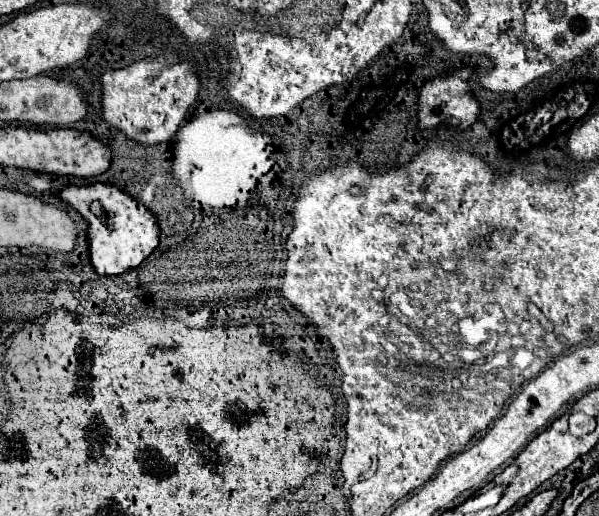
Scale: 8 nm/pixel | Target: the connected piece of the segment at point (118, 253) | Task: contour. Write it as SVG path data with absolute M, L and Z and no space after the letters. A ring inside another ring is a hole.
M95 183L87 187L65 187L59 193L61 199L71 203L87 221L89 221L89 249L91 249L91 265L99 275L123 275L131 269L137 269L159 245L159 223L157 217L131 195L123 193L121 189L105 183ZM99 201L107 209L107 219L113 225L109 231L97 215L91 213L91 203Z

